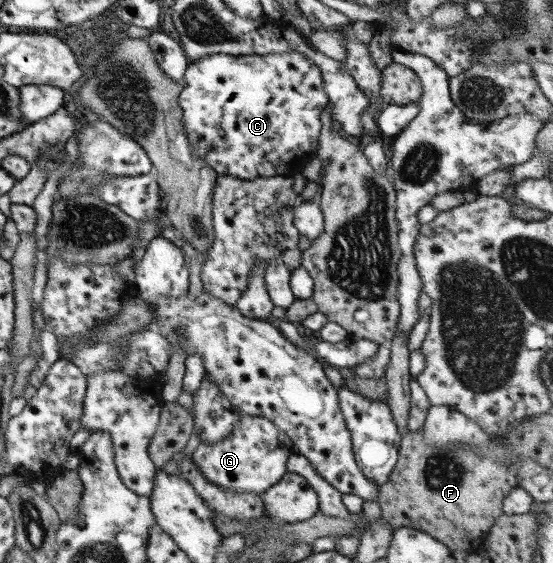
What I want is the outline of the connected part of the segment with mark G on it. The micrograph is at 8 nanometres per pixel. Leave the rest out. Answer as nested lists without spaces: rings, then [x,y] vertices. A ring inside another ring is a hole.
[[[239,413],[239,419],[233,424],[231,434],[215,444],[199,443],[191,458],[205,480],[227,492],[241,492],[260,496],[271,485],[285,475],[285,465],[289,455],[297,454],[297,449],[289,437],[277,432],[269,419],[247,416]]]

